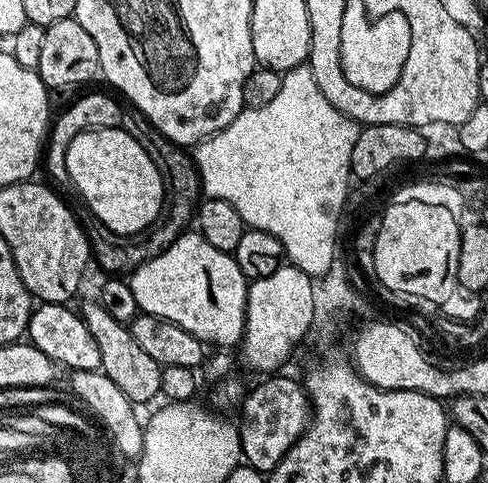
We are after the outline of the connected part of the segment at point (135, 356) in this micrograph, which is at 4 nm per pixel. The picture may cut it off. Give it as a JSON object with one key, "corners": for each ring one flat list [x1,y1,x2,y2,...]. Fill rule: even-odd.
{"corners":[[96,300,80,306,80,313,84,324,88,324,88,332,96,336,101,371,108,376,108,380,112,380,112,384,116,384,116,388,120,388,120,392,124,392,132,403,150,402,154,397,157,399,162,392,162,367,152,360,152,356,148,356,148,352,144,352,144,348,140,348,140,344,136,344,136,336,132,336,129,325,114,319]]}

